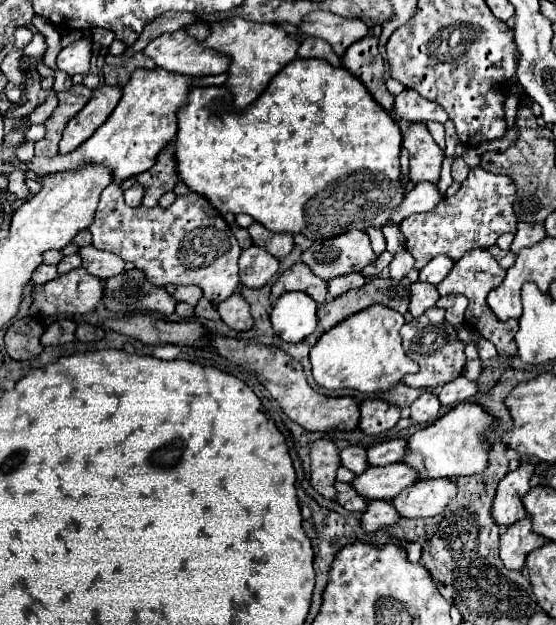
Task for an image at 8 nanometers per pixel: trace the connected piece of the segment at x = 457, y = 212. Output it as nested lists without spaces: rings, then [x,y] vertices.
[[[481,167],[469,171],[461,189],[453,197],[443,197],[435,209],[407,217],[399,229],[405,235],[405,247],[415,259],[415,269],[423,269],[433,257],[447,255],[459,261],[469,249],[487,249],[503,233],[517,231],[517,219],[513,213],[515,183],[503,175],[487,173]]]

